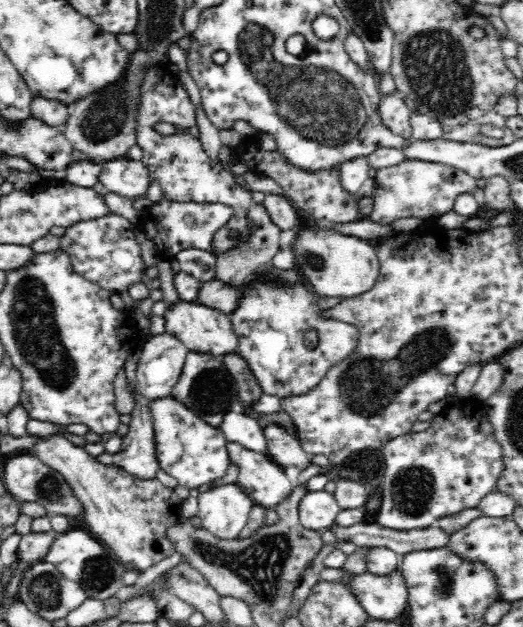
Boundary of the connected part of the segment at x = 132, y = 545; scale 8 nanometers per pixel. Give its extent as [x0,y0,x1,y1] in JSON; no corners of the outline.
[30,434,182,572]

